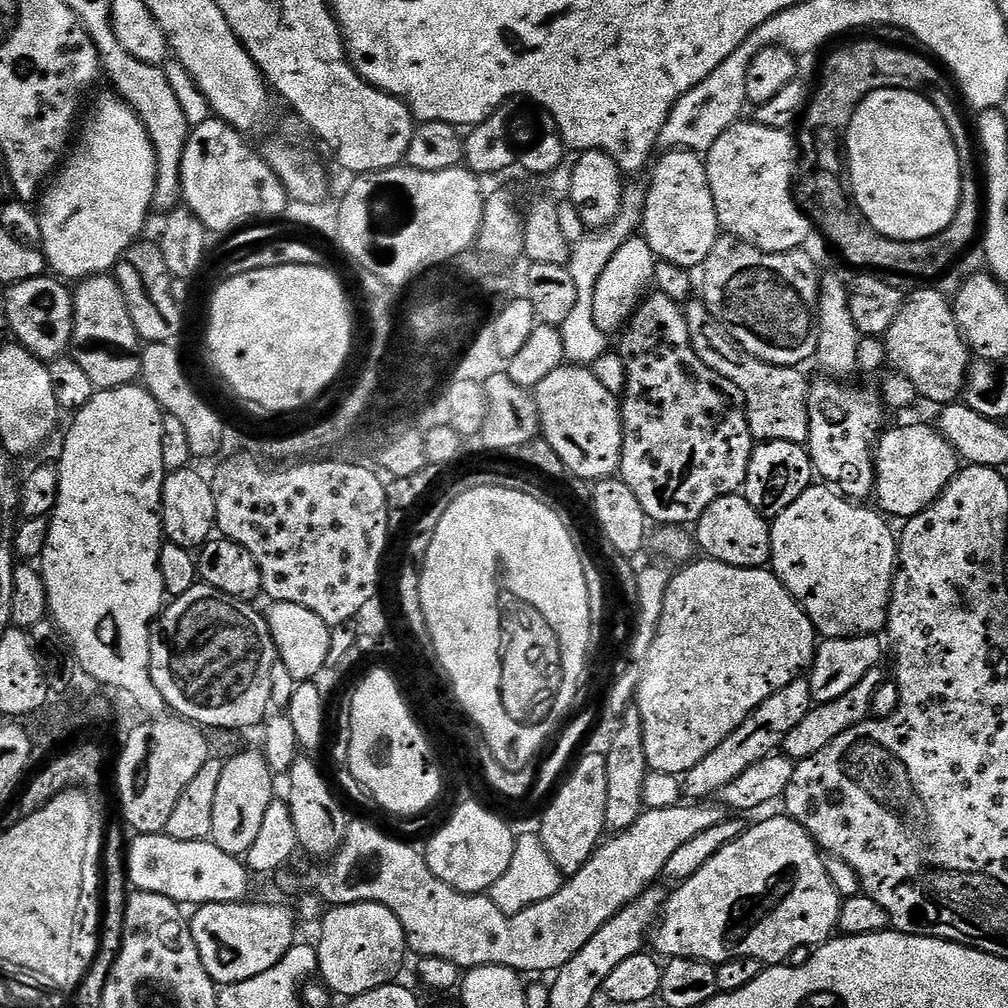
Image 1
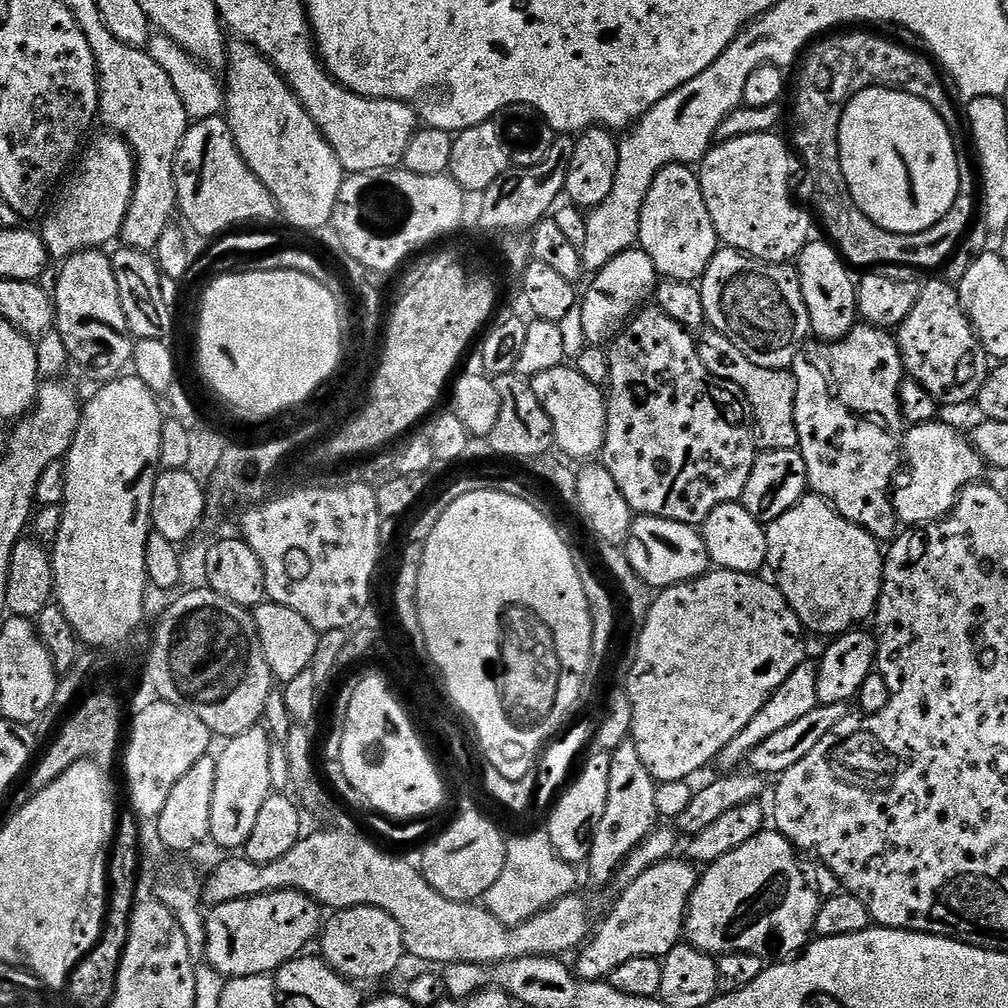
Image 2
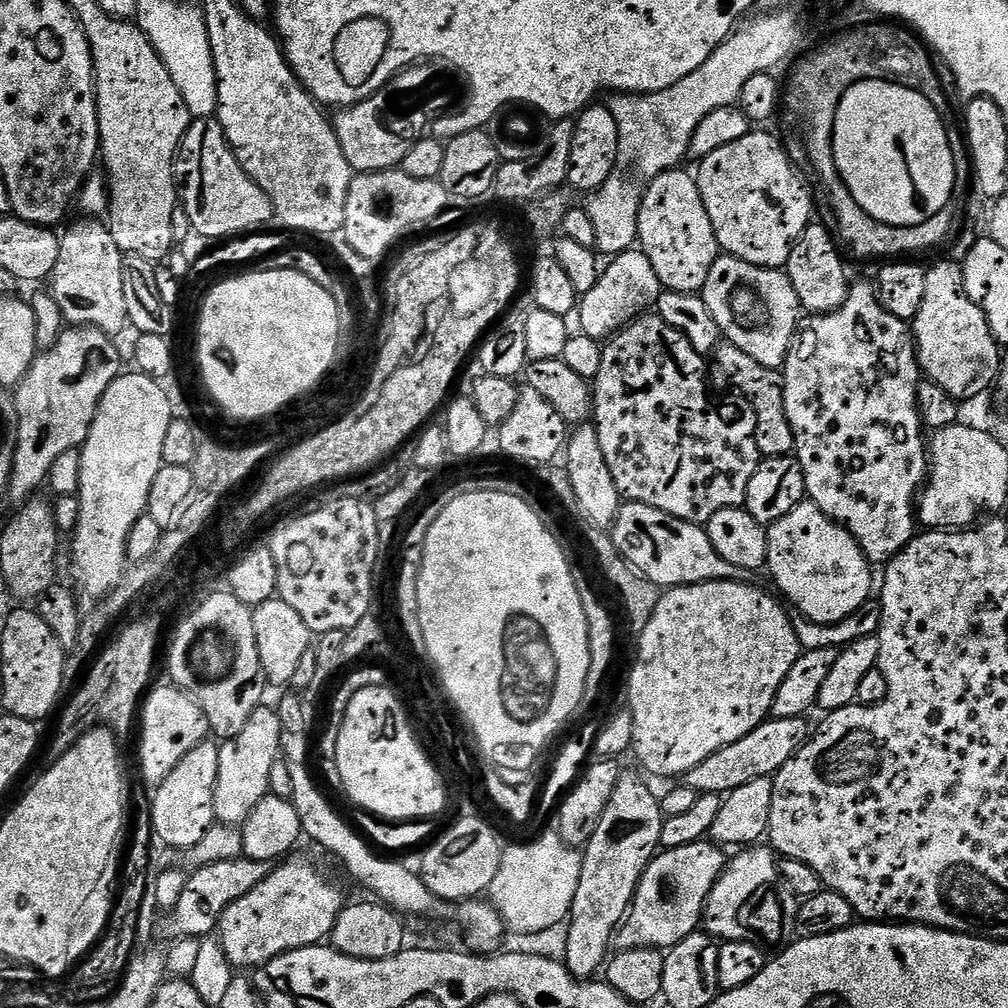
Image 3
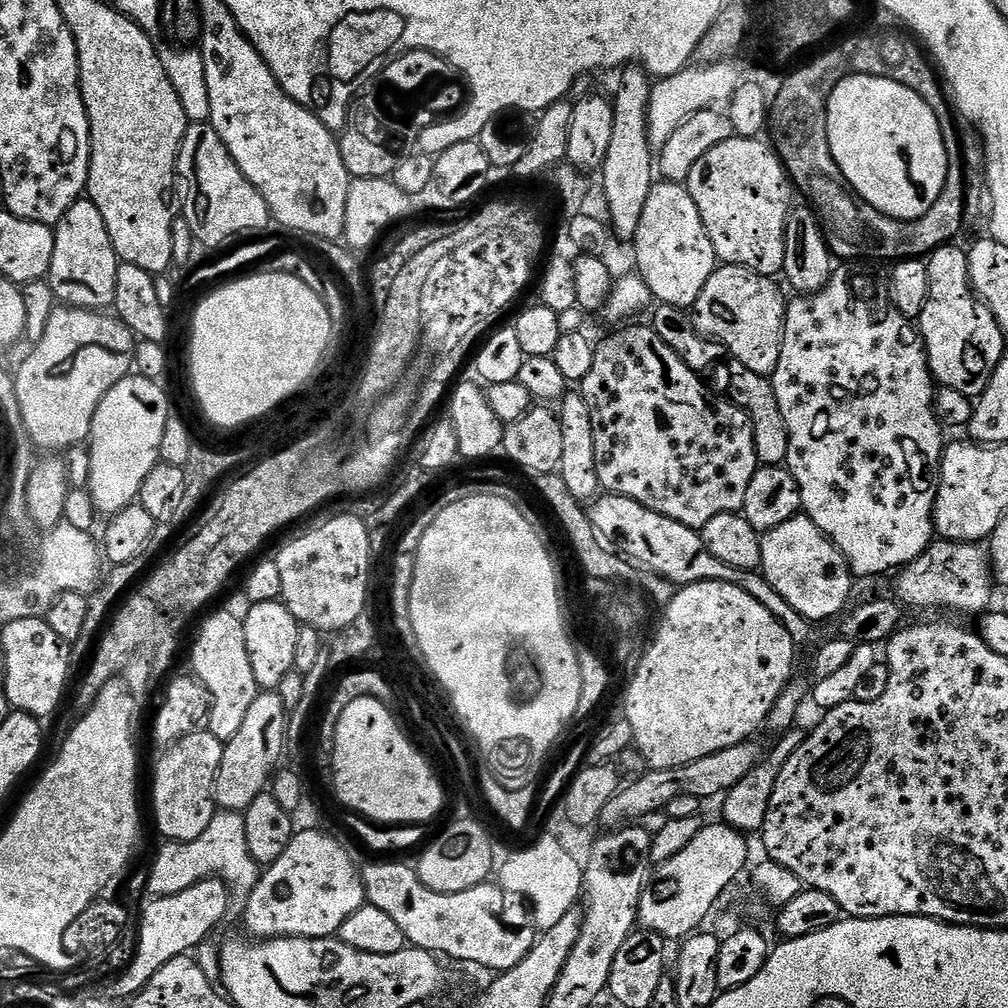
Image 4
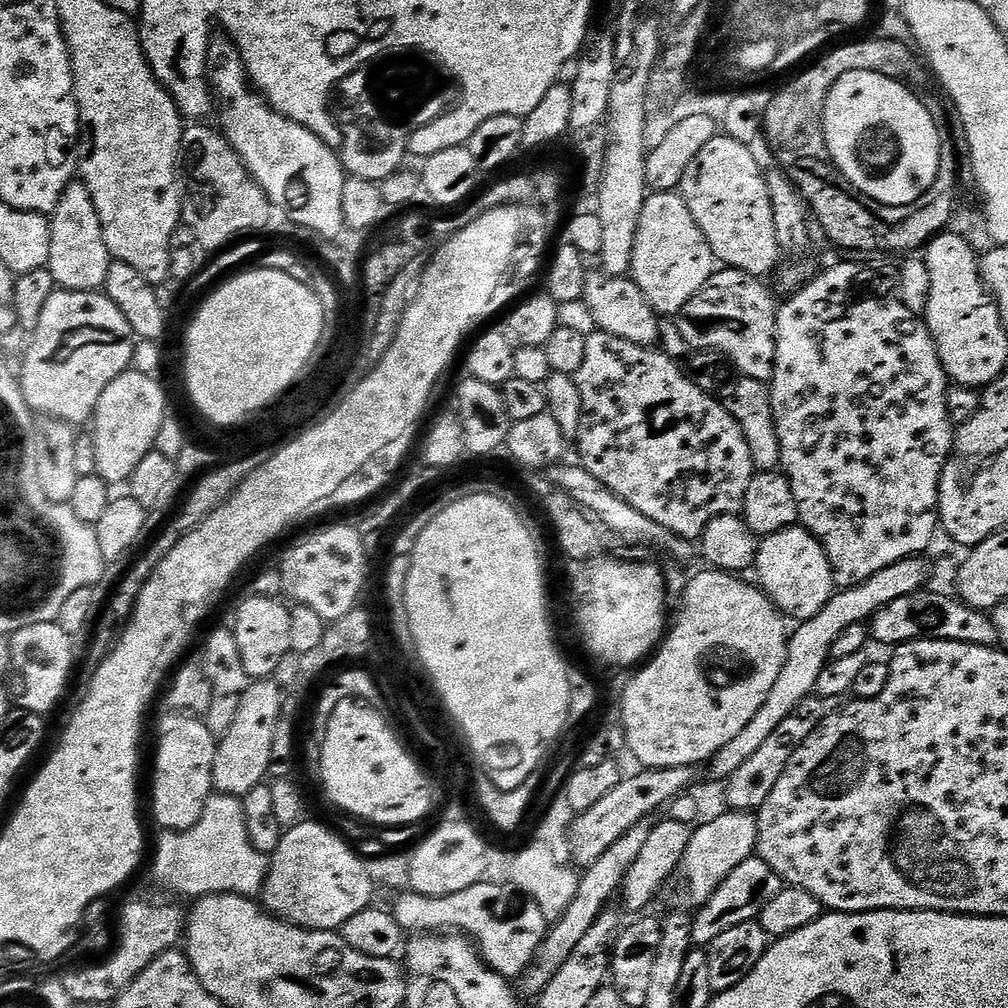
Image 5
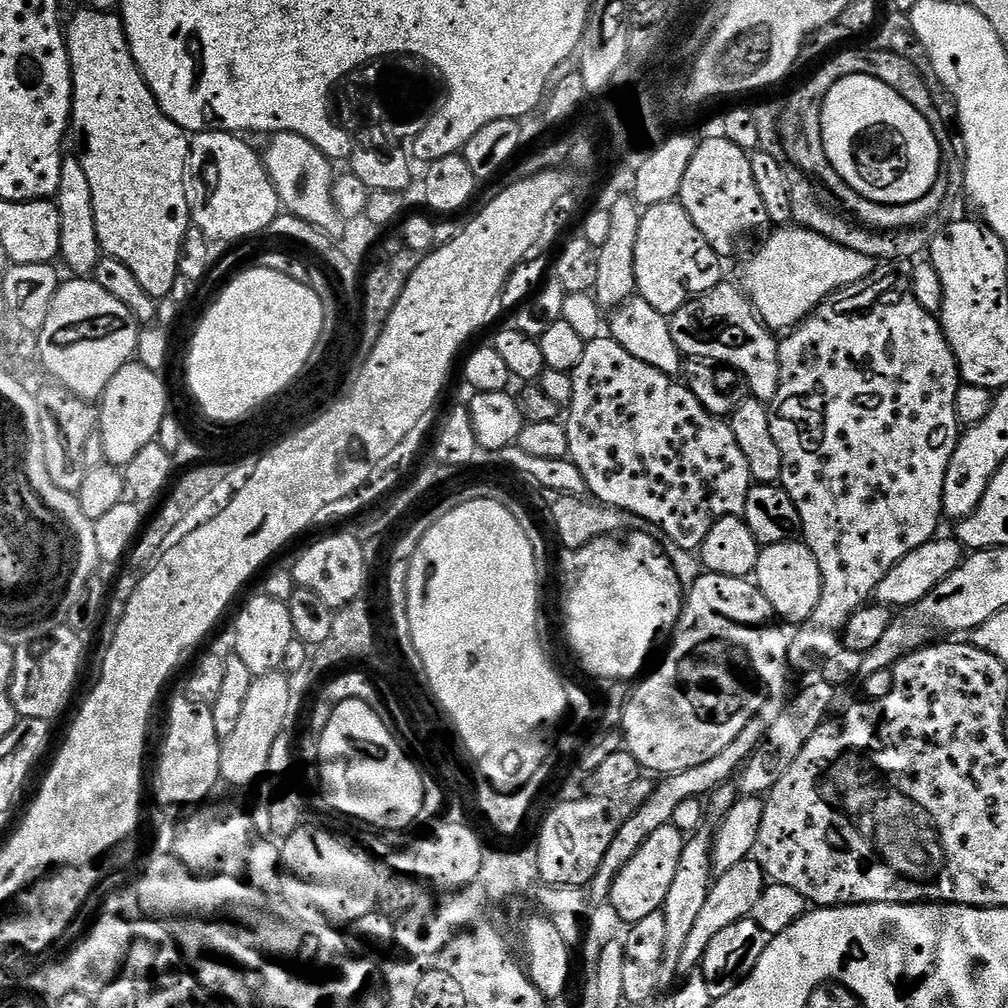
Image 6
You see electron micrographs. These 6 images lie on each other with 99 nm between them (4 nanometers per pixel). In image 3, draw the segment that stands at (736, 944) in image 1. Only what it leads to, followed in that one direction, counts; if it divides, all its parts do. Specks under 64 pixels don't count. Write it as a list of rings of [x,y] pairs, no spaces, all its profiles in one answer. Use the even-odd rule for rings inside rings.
[[[752,846],[733,856],[736,857],[727,861],[724,872],[708,896],[703,931],[720,942],[741,940],[765,950],[787,948],[796,936],[796,915],[800,904],[790,885],[780,879],[777,857],[764,846]]]

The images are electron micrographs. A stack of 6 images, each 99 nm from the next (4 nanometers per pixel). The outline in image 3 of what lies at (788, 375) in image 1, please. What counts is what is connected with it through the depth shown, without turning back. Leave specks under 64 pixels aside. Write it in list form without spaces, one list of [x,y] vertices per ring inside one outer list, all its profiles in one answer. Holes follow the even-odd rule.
[[[724,342],[716,349],[714,361],[728,375],[735,391],[754,406],[756,415],[756,441],[761,457],[792,456],[796,450],[796,439],[792,433],[790,422],[786,418],[786,402],[784,401],[784,377],[777,369],[762,366],[762,362],[754,362],[750,354],[742,354],[738,346]]]

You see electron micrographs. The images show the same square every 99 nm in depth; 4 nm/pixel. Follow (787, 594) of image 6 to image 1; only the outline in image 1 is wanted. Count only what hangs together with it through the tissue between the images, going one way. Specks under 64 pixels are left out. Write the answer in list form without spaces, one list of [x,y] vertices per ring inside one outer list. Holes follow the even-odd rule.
[[[816,482],[811,488],[807,488],[793,504],[786,506],[782,514],[775,516],[770,524],[772,529],[771,571],[776,573],[778,579],[786,586],[788,593],[800,603],[800,609],[808,615],[817,633],[830,640],[837,640],[843,636],[871,636],[879,633],[888,623],[888,598],[892,594],[892,578],[898,568],[898,536],[895,531],[892,533],[892,528],[888,525],[891,523],[875,507],[863,508],[860,504],[863,503],[853,502],[839,491]]]

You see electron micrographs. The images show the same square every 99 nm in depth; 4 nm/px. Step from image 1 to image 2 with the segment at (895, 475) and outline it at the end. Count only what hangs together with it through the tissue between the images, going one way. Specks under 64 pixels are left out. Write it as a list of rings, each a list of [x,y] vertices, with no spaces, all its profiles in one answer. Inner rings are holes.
[[[933,422],[931,424],[914,424],[905,431],[904,451],[902,453],[902,471],[897,475],[892,490],[892,505],[896,511],[897,521],[904,526],[932,524],[949,515],[956,505],[960,491],[968,484],[974,484],[985,479],[986,465],[978,450],[972,445],[971,439],[964,436],[956,428],[948,424]]]

